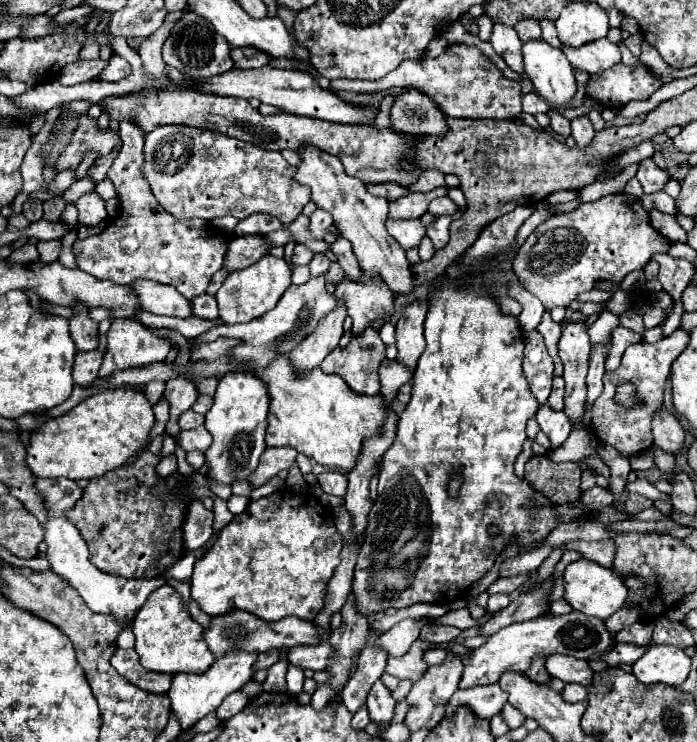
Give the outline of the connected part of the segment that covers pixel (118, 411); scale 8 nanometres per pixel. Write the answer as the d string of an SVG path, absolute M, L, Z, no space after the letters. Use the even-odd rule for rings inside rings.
M132 388L106 390L94 394L58 418L48 418L30 432L26 446L26 466L36 478L70 478L92 480L112 468L120 468L148 440L154 424L152 404Z

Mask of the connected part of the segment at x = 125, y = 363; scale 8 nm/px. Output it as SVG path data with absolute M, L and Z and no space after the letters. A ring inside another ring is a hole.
M112 320L108 330L108 352L104 354L98 378L108 378L116 370L164 362L170 348L166 340L156 338L150 328L136 320Z

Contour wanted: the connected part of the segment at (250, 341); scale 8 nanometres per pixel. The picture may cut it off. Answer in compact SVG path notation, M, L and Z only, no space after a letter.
M324 276L310 278L302 286L294 286L292 284L284 292L284 296L280 298L280 304L276 304L276 308L272 312L268 312L268 316L260 316L260 320L252 320L252 324L236 324L236 326L224 324L224 326L212 328L204 336L200 336L196 340L196 344L212 342L212 340L216 340L220 336L242 338L242 344L234 348L236 362L246 362L252 368L264 368L278 354L290 354L290 350L296 344L300 344L304 340L304 336L308 336L308 332L312 332L312 328L316 328L320 318L324 318L324 314L332 312L334 306L336 306L334 296L324 290Z

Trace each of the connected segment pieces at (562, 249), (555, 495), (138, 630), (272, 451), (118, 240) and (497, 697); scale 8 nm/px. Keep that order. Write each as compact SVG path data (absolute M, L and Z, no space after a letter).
M620 192L580 204L570 214L548 216L518 248L512 270L520 284L532 292L546 310L552 310L556 306L566 308L600 280L620 284L626 274L644 268L654 254L666 254L668 248L668 238L650 226L648 212L640 200Z
M532 456L524 478L554 504L570 504L580 498L580 474L582 466L576 462L558 464L548 456Z
M168 584L160 586L156 592L152 592L152 596L148 596L144 608L140 608L136 614L132 630L136 634L134 648L140 656L140 664L152 672L202 674L214 662L214 656L202 636L204 628L192 620L190 612L184 608L182 596Z
M266 448L256 472L252 474L252 484L258 488L266 484L272 476L276 476L280 470L290 468L296 462L296 450L292 448Z
M120 124L122 150L108 170L108 178L114 182L122 208L106 228L84 240L74 242L74 256L80 270L94 274L100 280L112 280L116 284L130 286L136 280L152 280L158 284L170 284L178 292L192 300L204 294L212 274L222 268L224 248L228 248L228 234L220 234L206 220L176 220L154 198L152 188L140 176L140 164L144 164L144 134L132 124Z
M500 684L456 690L456 696L452 696L452 708L448 708L448 718L454 714L458 706L470 706L478 718L490 720L494 714L502 710L506 702L508 694L500 688Z

